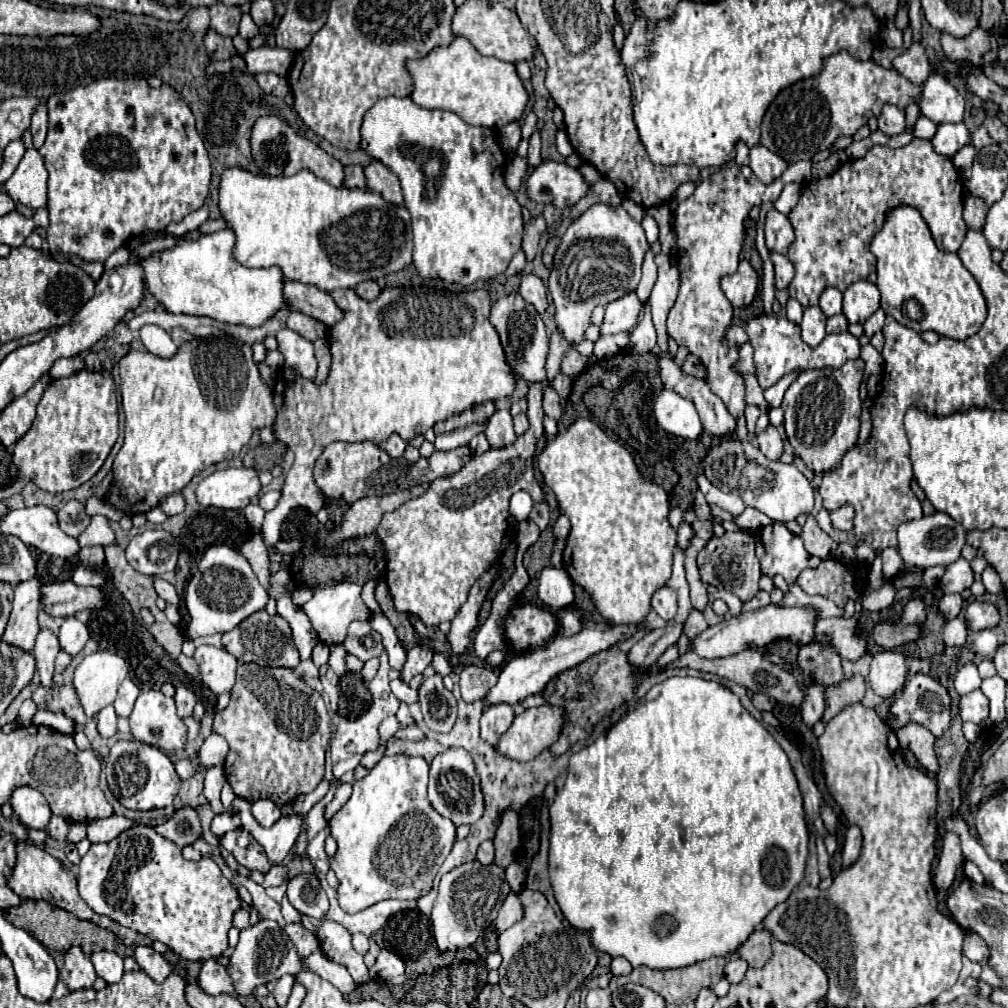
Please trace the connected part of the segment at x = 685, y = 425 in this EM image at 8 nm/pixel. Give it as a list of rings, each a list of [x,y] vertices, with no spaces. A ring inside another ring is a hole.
[[[664,389],[654,403],[654,417],[658,425],[670,435],[682,439],[698,439],[702,435],[702,423],[692,401],[680,397],[674,391]]]

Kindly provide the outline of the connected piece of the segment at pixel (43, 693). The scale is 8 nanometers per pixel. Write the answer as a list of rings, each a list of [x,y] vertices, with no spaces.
[[[42,685],[36,689],[36,693],[32,695],[34,703],[38,705],[38,709],[44,711],[66,711],[78,725],[86,725],[88,721],[92,721],[82,705],[80,699],[76,697],[76,691],[72,687],[56,687],[56,689],[44,689]]]

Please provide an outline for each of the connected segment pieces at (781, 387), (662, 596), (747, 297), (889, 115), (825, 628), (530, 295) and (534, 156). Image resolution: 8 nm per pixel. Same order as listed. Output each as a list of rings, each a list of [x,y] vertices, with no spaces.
[[[794,371],[794,373],[790,373],[790,375],[784,375],[778,383],[774,383],[772,387],[768,387],[768,389],[764,391],[764,397],[766,397],[766,401],[770,403],[770,407],[780,407],[782,397],[784,397],[784,391],[790,387],[790,383],[792,383],[798,375],[800,375],[800,371]]]
[[[660,587],[654,597],[652,597],[652,609],[658,613],[658,617],[672,621],[676,611],[678,611],[678,603],[676,603],[676,591],[670,587]]]
[[[742,259],[738,265],[738,271],[734,275],[722,277],[720,287],[722,287],[724,295],[728,297],[728,301],[732,303],[732,307],[746,307],[752,303],[752,299],[756,295],[758,275],[750,267],[750,263],[746,259]]]
[[[886,105],[882,109],[882,115],[878,117],[878,129],[892,137],[892,135],[898,135],[906,129],[906,117],[904,117],[904,111],[900,111],[898,107],[894,105]]]
[[[832,617],[832,619],[820,619],[816,623],[816,633],[826,635],[832,645],[836,645],[836,651],[848,659],[858,661],[868,653],[866,641],[858,633],[858,619],[856,617]]]
[[[522,275],[522,283],[518,293],[536,307],[538,313],[544,313],[548,307],[548,299],[546,299],[546,287],[542,283],[540,277],[536,275]]]
[[[537,130],[529,139],[529,149],[526,159],[531,167],[536,167],[543,161],[541,157],[541,137]]]

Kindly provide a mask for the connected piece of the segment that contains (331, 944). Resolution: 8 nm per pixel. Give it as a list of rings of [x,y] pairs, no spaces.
[[[324,921],[316,937],[328,959],[336,961],[338,965],[344,965],[358,985],[368,983],[370,973],[364,965],[362,955],[356,953],[356,949],[352,947],[352,937],[347,929],[335,921]]]

